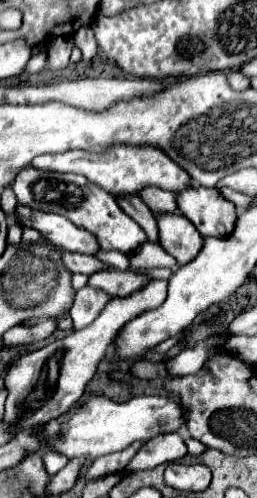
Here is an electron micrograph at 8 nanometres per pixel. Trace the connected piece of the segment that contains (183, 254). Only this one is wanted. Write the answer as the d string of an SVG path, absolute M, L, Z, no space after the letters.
M154 214L158 222L158 242L172 254L178 264L188 264L202 248L202 236L182 214Z

